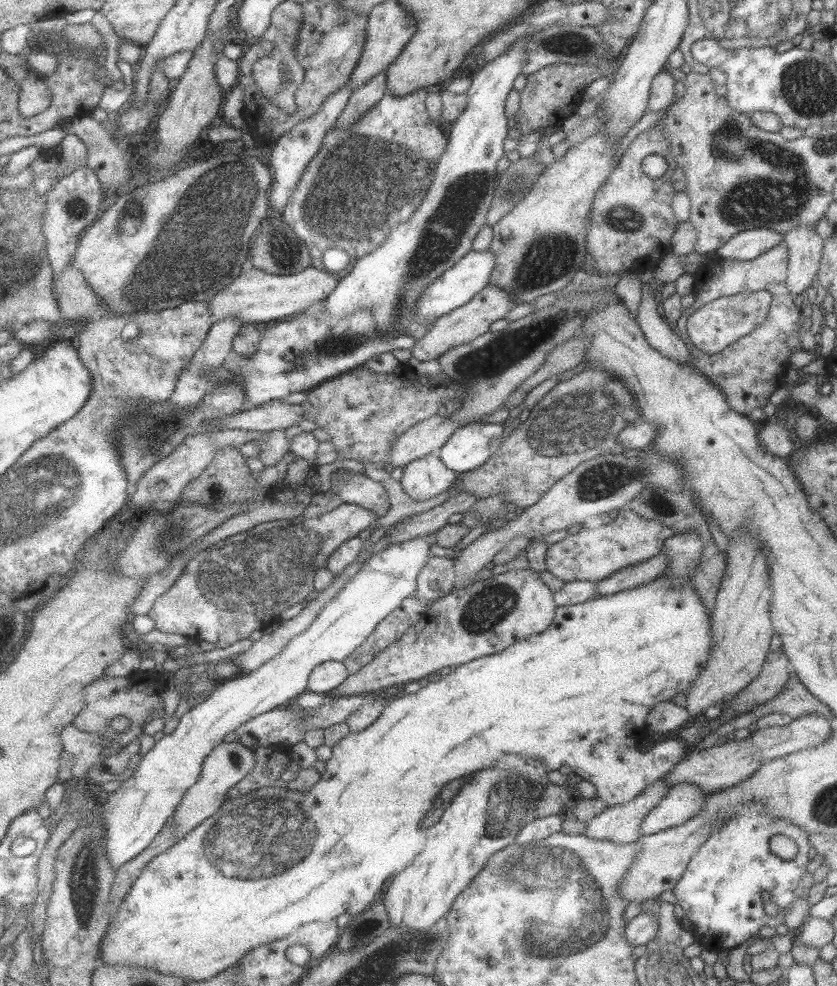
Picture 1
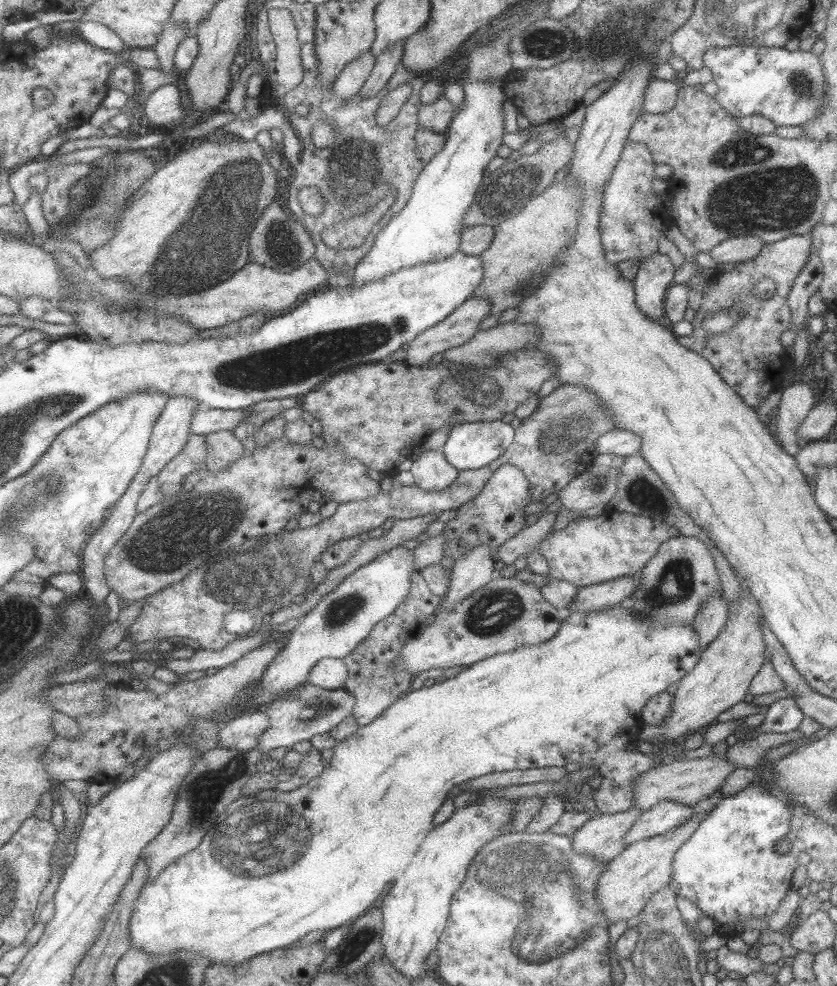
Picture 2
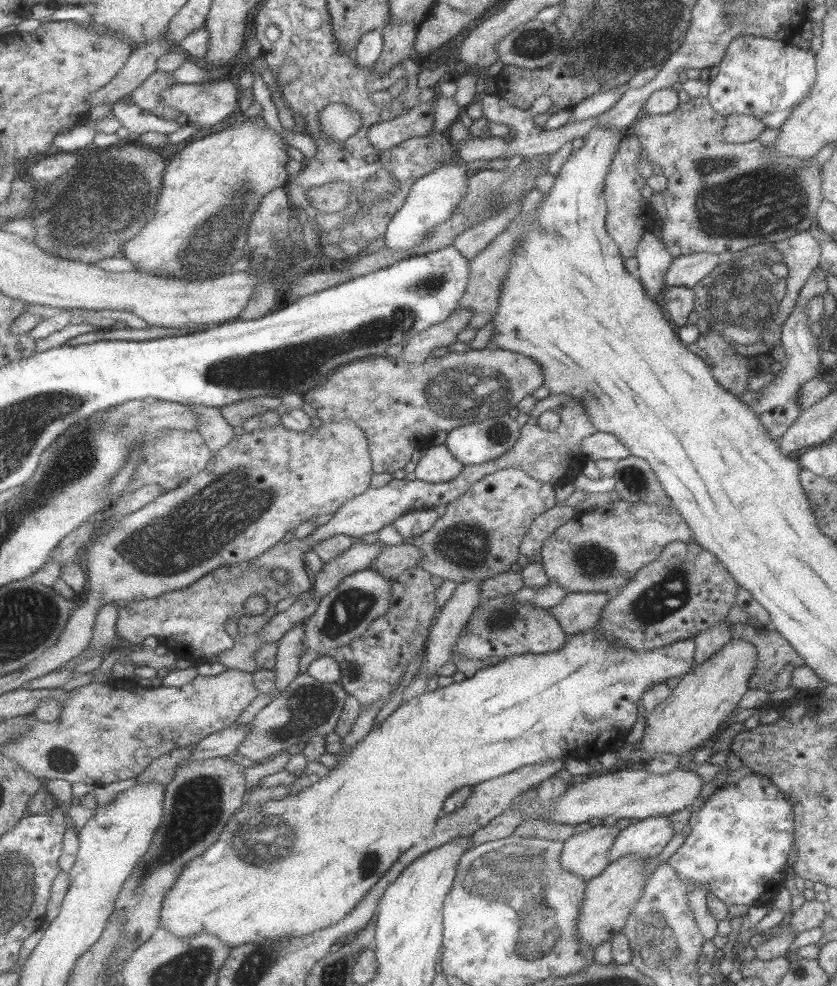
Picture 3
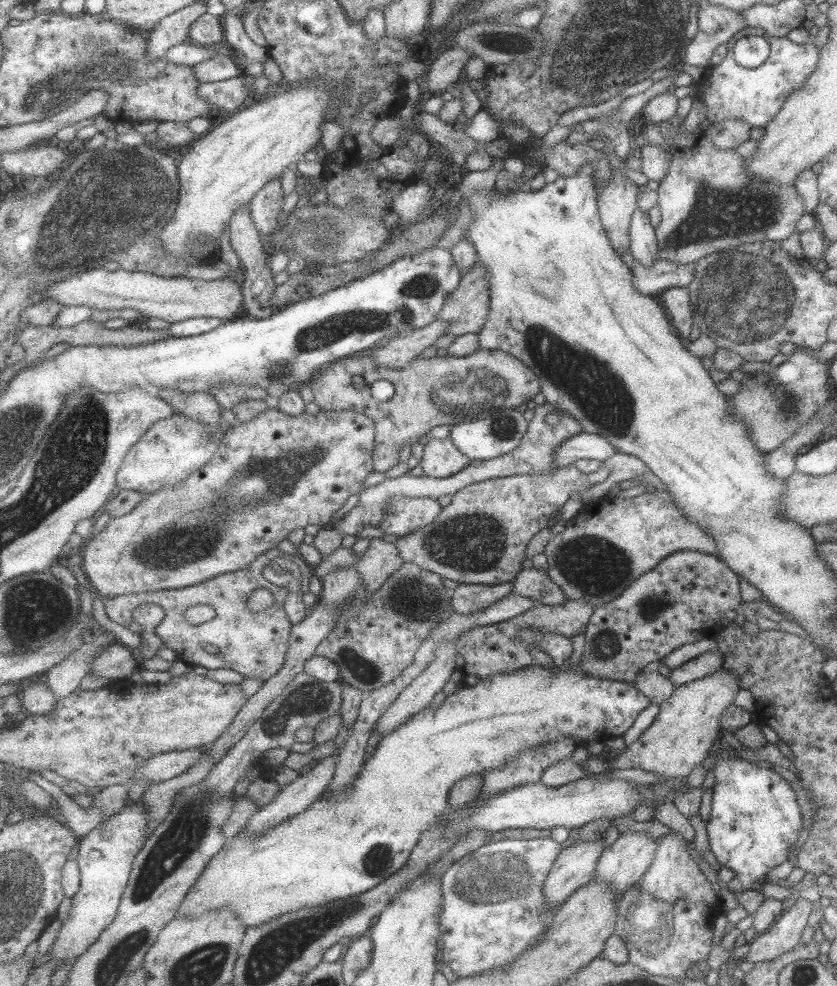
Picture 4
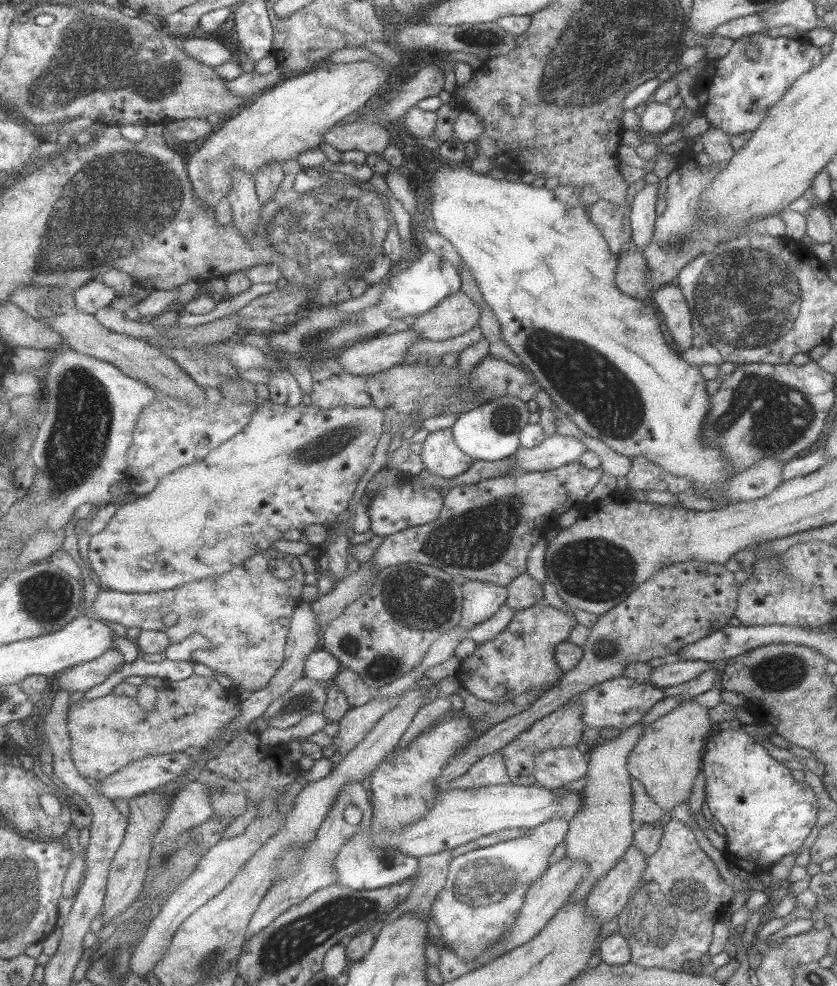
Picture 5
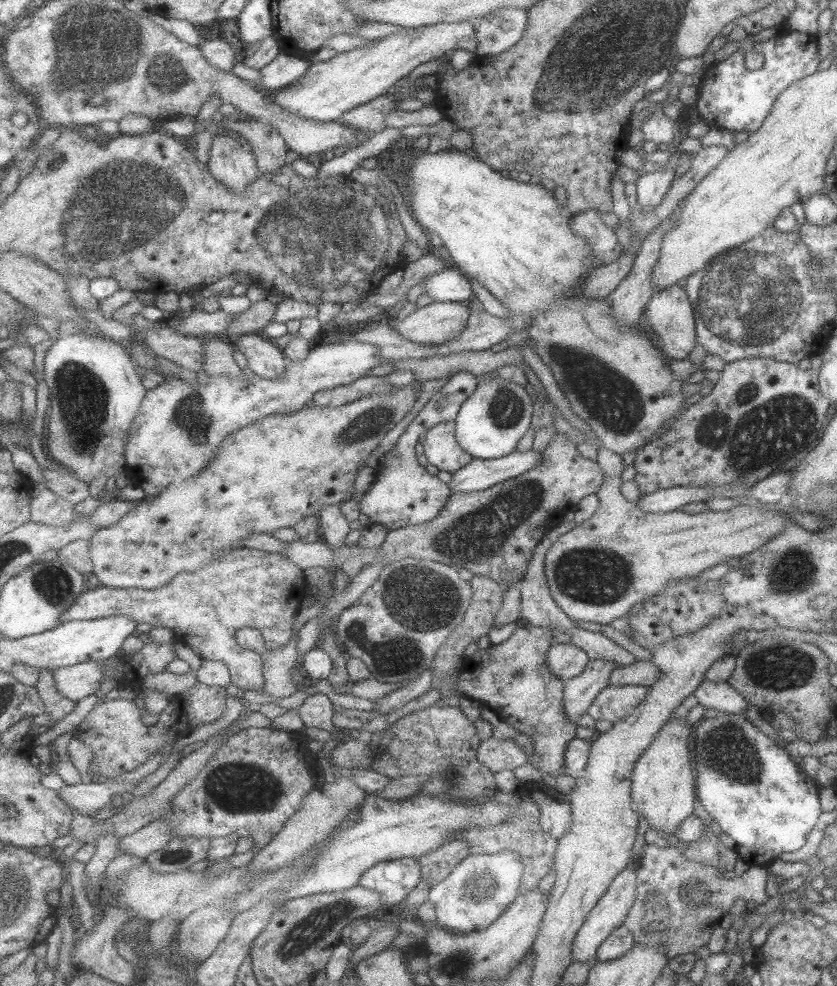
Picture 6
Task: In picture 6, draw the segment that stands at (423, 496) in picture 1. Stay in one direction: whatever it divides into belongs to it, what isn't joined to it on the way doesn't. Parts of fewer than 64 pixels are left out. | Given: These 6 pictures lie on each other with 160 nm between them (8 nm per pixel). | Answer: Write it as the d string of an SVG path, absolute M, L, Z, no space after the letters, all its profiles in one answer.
M456 421L437 424L426 434L424 455L428 463L450 474L459 473L474 457L463 450L456 436Z

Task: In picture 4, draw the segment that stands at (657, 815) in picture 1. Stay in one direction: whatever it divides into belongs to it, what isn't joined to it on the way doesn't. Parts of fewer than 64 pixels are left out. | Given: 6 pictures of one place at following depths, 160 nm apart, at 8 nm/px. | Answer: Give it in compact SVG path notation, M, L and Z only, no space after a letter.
M646 832L619 833L615 842L602 850L598 864L595 866L593 881L605 882L607 886L611 886L611 890L615 891L615 894L623 894L630 886L639 882L649 868L657 850L658 841L659 839Z

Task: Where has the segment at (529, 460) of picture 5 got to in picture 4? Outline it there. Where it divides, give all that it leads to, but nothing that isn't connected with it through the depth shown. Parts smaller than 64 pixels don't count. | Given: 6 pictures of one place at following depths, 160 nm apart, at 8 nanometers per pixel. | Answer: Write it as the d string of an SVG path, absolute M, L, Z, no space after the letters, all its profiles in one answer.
M579 432L571 439L563 441L553 455L553 462L558 467L569 466L582 459L604 462L615 455L615 452L616 448L601 436Z

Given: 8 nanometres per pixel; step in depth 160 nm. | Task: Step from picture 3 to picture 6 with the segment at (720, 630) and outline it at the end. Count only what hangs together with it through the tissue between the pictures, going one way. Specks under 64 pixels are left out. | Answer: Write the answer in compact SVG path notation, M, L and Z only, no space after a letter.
M635 660L629 666L616 667L608 679L609 685L623 686L632 684L637 686L652 686L661 677L661 672L647 660Z

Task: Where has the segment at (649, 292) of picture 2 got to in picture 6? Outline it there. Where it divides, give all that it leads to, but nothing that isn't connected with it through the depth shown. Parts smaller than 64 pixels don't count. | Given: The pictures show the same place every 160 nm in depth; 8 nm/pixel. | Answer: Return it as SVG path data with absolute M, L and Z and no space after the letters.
M658 169L647 172L634 182L637 191L637 201L641 210L653 210L661 202L673 179L675 169Z

